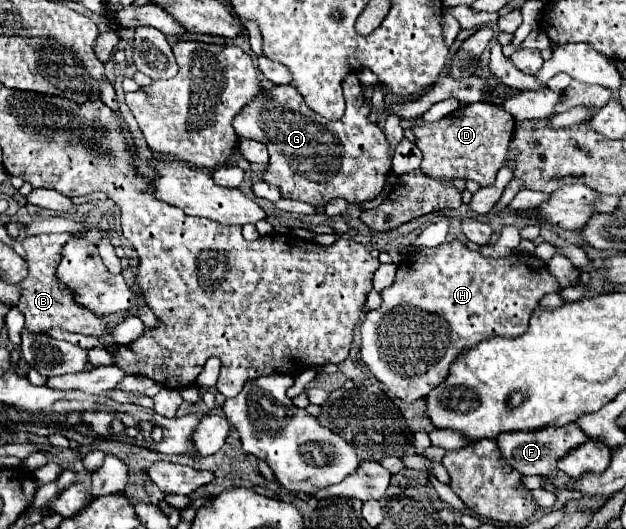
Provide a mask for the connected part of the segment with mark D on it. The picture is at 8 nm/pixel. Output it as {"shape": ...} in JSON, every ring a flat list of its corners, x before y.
{"shape":[[472,103,462,115,448,115,436,123,414,123,416,145,424,153,420,171,434,179,470,179,480,187,494,185,496,173,506,159,506,145,514,133,514,117,494,103]]}

